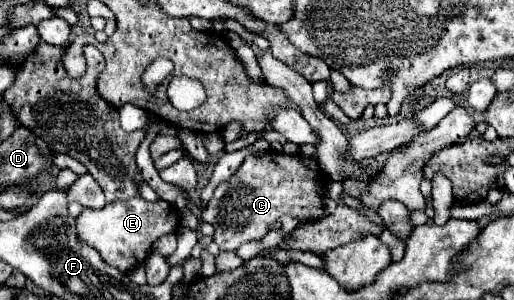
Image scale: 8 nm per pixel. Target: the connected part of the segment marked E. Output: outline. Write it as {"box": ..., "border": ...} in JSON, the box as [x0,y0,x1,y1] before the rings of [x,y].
{"box":[76,196,178,272],"border":[[[134,196],[130,200],[110,202],[100,210],[86,208],[76,218],[76,226],[78,226],[80,238],[96,246],[104,262],[108,262],[110,266],[116,266],[118,270],[128,272],[130,268],[134,268],[136,264],[144,262],[150,256],[150,246],[156,238],[164,234],[172,234],[178,228],[178,212],[166,200],[148,202],[140,196]]]}

